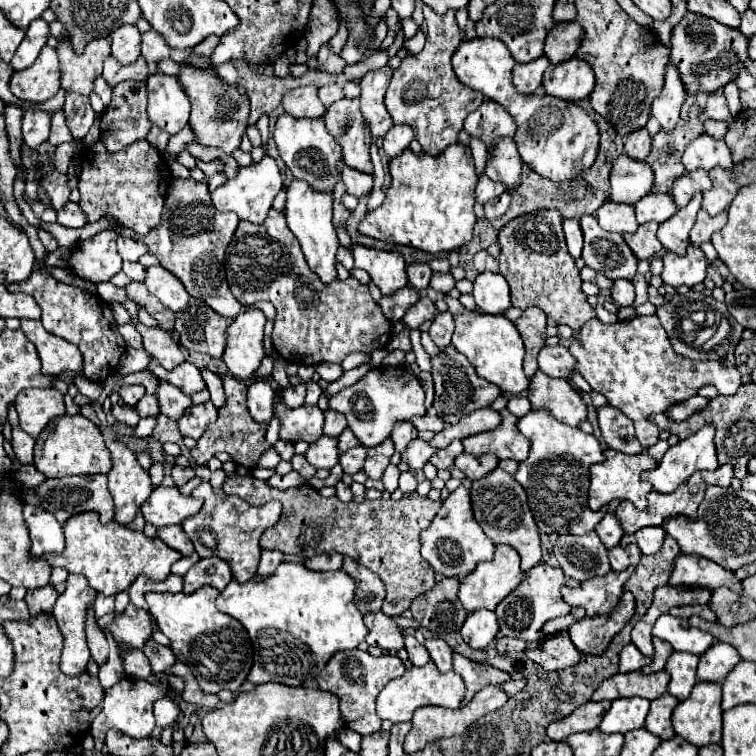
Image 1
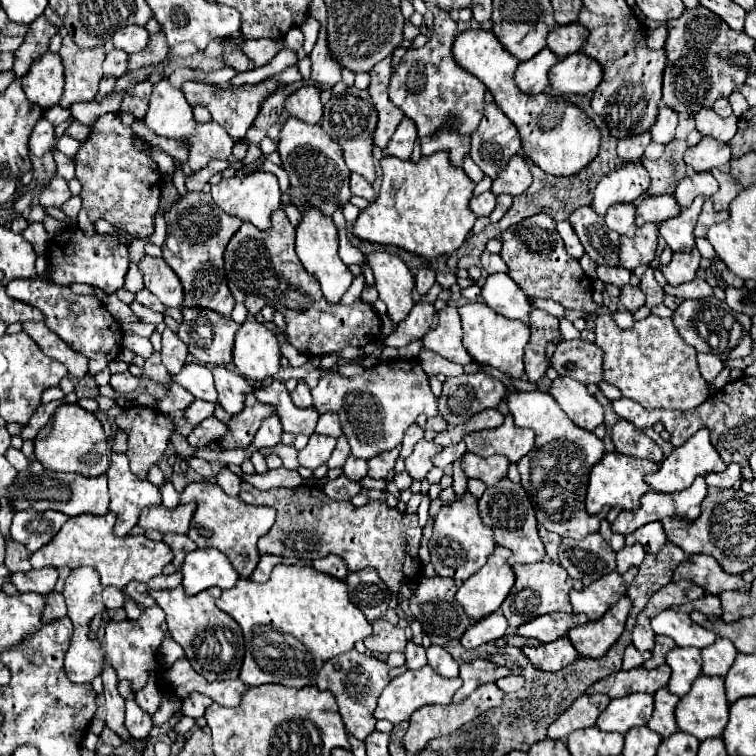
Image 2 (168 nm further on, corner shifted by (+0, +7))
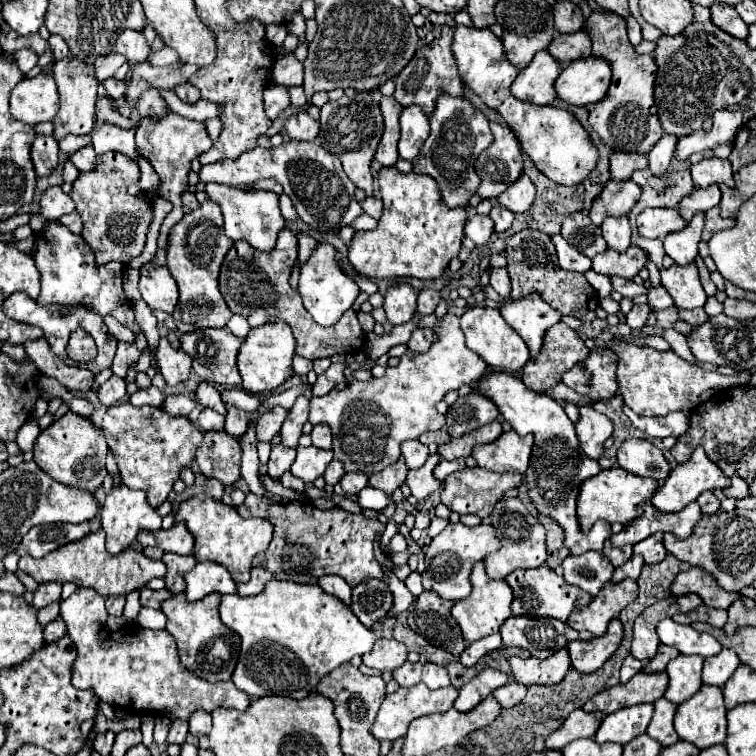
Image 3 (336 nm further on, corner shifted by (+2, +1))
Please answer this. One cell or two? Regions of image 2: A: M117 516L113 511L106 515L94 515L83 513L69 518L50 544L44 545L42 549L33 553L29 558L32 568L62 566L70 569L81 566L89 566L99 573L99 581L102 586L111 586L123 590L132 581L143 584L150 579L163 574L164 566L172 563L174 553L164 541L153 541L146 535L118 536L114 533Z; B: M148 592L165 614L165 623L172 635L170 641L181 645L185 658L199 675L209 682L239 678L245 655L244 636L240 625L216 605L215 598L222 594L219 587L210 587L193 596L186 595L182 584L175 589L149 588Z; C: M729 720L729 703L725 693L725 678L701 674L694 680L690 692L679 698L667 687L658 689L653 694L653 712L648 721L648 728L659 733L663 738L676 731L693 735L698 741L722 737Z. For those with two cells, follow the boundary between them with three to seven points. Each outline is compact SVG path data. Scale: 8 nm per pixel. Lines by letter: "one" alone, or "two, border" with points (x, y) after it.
A: one
B: one
C: two, border (679, 698), (674, 707), (674, 719), (679, 730)

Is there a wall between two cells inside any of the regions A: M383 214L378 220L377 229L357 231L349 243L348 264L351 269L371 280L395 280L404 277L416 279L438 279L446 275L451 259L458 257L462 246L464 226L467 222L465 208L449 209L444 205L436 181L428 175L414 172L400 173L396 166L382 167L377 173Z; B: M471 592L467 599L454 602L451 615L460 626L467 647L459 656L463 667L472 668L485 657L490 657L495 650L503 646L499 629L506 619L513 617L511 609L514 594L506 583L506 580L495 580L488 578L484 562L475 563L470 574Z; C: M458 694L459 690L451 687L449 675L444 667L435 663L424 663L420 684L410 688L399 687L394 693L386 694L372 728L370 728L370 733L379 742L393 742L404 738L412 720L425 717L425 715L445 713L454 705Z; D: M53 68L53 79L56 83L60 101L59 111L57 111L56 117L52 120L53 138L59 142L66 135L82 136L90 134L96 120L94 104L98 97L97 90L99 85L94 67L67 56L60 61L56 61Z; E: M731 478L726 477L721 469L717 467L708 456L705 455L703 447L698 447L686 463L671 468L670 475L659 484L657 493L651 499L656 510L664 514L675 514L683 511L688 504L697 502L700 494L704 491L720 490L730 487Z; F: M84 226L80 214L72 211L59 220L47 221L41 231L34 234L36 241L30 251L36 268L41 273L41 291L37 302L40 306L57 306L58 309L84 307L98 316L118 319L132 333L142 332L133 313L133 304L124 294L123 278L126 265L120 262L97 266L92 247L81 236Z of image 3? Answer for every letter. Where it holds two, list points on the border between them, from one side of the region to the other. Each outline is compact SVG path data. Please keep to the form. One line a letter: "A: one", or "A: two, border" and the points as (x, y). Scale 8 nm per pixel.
A: one
B: two, border (498, 633), (488, 634), (467, 644)
C: two, border (421, 682), (429, 689), (450, 686)
D: one
E: one
F: two, border (59, 220), (60, 223), (72, 232), (80, 234)

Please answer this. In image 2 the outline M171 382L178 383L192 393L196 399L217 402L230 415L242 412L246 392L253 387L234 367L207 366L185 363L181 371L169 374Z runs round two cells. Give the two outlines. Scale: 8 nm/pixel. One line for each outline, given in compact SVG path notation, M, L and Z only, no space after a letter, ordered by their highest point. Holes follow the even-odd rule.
M185 363L181 371L169 374L171 382L178 383L192 393L196 399L217 402L217 391L211 367L197 363Z
M213 366L211 373L221 407L230 415L241 413L246 392L254 391L250 383L232 366Z

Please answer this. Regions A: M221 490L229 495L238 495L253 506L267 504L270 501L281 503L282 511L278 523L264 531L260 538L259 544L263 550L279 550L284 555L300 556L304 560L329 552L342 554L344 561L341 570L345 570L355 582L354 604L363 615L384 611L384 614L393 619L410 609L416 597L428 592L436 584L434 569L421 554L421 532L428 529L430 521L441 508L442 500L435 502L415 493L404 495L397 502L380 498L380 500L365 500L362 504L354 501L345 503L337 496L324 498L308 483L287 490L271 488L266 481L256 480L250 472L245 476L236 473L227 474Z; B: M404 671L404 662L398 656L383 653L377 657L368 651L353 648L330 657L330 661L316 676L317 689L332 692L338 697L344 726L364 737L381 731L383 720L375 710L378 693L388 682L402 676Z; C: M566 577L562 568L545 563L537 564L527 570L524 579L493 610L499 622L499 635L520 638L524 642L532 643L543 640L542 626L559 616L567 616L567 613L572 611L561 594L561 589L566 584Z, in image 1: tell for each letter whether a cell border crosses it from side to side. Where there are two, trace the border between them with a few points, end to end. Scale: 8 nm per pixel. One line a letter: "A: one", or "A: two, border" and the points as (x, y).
A: two, border (344, 557), (352, 557), (379, 577), (385, 591), (381, 610)
B: one
C: one

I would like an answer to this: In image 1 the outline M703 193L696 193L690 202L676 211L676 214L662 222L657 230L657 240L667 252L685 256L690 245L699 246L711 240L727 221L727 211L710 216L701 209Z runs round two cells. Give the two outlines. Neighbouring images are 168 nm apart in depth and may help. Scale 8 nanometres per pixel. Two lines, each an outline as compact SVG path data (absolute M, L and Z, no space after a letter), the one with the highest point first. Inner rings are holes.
M696 193L690 202L676 211L676 214L662 222L657 230L657 240L667 252L674 252L678 256L685 256L691 245L690 231L695 224L701 204L703 193Z
M699 210L695 224L689 234L691 245L699 246L702 242L710 241L711 236L726 225L726 221L727 211L716 216L710 216L706 210Z

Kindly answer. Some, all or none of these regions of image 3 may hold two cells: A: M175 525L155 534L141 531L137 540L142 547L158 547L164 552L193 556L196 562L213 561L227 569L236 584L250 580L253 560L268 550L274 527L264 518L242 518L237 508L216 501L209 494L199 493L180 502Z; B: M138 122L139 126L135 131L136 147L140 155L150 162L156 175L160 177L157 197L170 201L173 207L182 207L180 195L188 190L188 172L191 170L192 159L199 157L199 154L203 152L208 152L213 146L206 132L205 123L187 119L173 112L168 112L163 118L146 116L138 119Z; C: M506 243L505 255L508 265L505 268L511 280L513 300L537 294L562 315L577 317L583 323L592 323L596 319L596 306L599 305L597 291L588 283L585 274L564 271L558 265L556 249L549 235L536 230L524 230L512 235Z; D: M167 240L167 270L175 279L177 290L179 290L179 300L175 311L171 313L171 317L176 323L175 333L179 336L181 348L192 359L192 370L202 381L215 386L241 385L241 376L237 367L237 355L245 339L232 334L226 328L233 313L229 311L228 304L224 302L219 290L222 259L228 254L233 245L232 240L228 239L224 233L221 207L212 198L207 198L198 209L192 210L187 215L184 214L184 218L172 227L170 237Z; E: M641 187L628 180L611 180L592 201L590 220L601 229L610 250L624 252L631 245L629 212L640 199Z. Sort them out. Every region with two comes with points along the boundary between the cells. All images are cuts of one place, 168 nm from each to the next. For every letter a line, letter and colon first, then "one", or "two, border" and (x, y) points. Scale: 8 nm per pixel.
A: two, border (175, 522), (181, 522), (191, 534), (194, 542), (193, 556)
B: one
C: one
D: two, border (225, 327), (207, 327), (192, 330), (179, 336)
E: two, border (626, 216), (607, 217), (600, 226)

